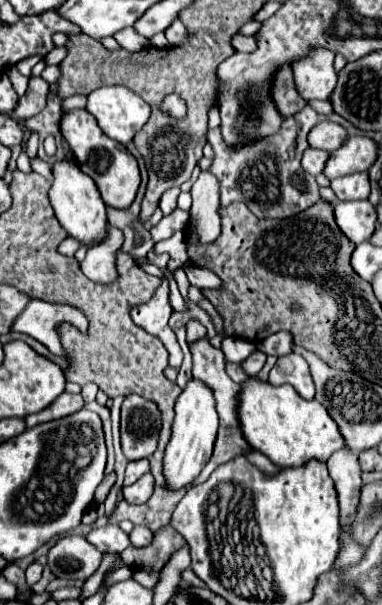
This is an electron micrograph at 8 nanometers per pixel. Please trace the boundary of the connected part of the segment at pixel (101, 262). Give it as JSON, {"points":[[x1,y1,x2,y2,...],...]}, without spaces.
{"points":[[107,226,105,238,91,246,87,250,85,260,81,262,83,274,97,282,97,284,111,284,117,280,117,270,115,270,115,250,123,244,123,232,115,226]]}

